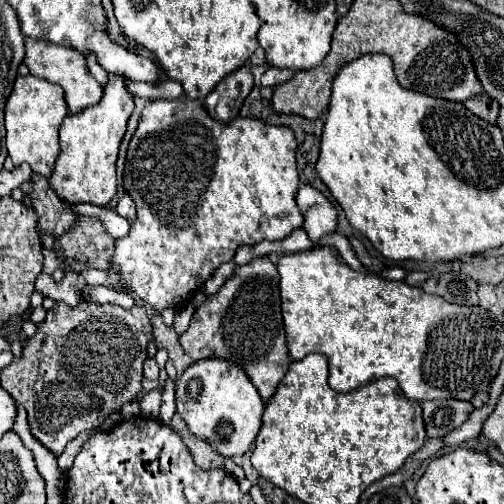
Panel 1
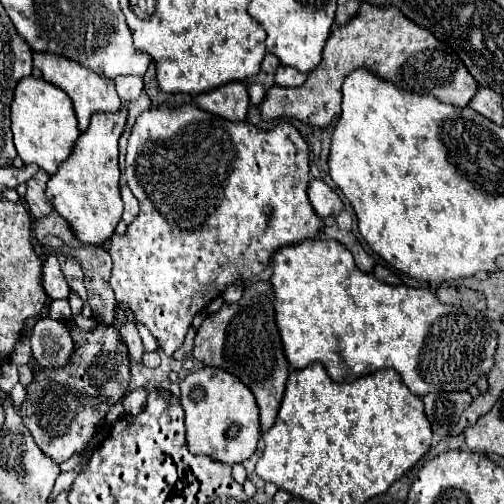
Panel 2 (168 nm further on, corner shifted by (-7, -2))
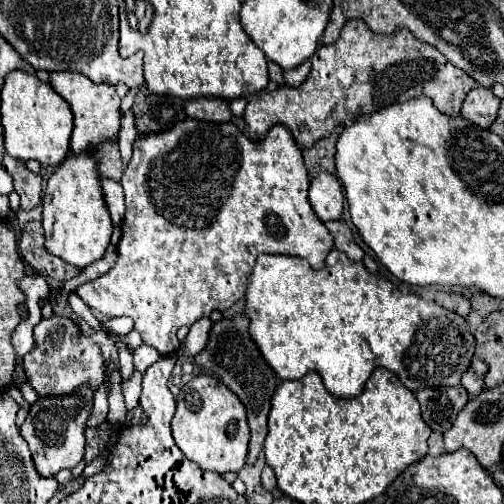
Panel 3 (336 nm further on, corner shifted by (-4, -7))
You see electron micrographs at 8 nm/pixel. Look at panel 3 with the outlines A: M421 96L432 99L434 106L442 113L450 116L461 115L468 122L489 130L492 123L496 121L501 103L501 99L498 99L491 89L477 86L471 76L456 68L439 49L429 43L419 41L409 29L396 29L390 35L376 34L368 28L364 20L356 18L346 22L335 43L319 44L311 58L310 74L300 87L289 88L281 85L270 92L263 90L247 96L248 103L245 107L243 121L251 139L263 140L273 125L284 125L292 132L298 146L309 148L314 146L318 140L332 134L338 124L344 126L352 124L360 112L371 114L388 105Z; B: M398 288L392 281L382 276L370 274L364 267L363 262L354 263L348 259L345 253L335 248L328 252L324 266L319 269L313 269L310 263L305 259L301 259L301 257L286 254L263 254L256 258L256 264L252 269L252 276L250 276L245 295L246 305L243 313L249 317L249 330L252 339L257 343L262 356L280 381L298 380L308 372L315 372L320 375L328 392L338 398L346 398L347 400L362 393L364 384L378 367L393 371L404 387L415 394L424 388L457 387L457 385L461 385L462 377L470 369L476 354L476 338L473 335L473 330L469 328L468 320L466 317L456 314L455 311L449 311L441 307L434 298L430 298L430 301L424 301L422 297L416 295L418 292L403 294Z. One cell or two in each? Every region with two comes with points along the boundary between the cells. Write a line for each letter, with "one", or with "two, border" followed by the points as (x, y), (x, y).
A: two, border (476, 85), (463, 100), (460, 107), (461, 114)
B: one

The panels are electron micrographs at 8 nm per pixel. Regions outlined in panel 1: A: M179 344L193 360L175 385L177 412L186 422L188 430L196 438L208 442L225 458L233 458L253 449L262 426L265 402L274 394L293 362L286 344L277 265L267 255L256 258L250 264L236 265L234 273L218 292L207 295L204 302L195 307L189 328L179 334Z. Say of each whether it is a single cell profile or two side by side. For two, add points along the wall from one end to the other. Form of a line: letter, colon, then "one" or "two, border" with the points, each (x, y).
A: two, border (193, 361), (206, 357), (224, 357), (234, 361), (247, 374), (264, 403)

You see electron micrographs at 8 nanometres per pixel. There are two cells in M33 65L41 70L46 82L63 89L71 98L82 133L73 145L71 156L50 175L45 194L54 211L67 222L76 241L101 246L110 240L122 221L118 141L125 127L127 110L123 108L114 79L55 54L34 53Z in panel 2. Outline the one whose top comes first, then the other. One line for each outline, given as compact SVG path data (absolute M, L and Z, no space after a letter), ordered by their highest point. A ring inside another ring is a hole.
M34 53L33 65L41 70L43 73L42 77L46 82L63 89L67 96L71 98L81 133L87 131L91 117L94 117L94 114L118 113L118 110L123 109L123 103L117 93L114 79L105 78L105 76L96 74L93 70L88 70L82 64L62 57L56 57L55 54Z
M127 110L97 113L91 117L87 131L80 134L71 156L50 175L45 194L54 211L67 222L76 241L83 245L101 246L115 233L122 221L123 201L120 193L118 141L127 120Z

